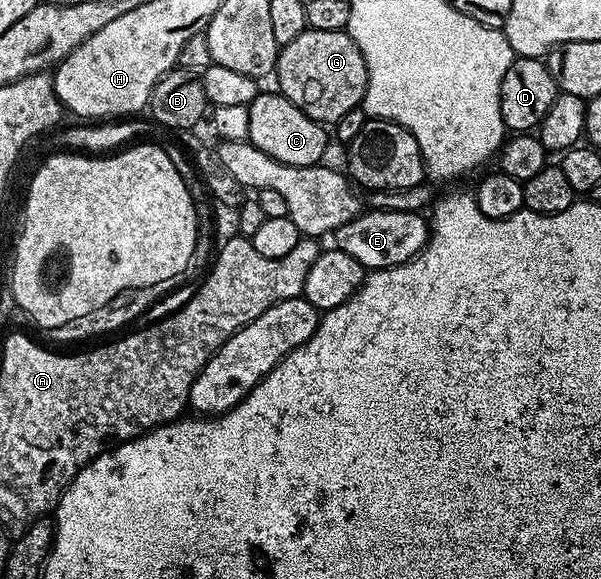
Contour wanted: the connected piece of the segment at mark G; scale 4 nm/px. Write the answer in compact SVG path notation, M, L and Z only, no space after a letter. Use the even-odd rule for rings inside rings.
M346 29L342 30L303 30L297 40L289 40L279 52L279 59L275 65L274 81L279 81L278 93L284 94L305 116L315 122L334 124L341 120L351 109L363 105L363 97L367 91L367 65L361 48L351 38Z

